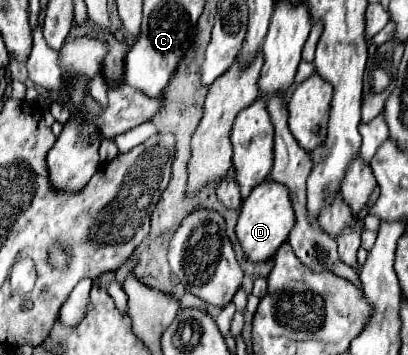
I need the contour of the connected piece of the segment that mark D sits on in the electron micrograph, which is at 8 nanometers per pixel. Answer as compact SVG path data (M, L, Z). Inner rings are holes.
M268 179L258 187L254 187L250 197L242 201L242 209L236 225L236 237L250 261L268 261L276 255L278 247L288 239L292 227L294 227L294 211L292 211L290 193L280 183Z

